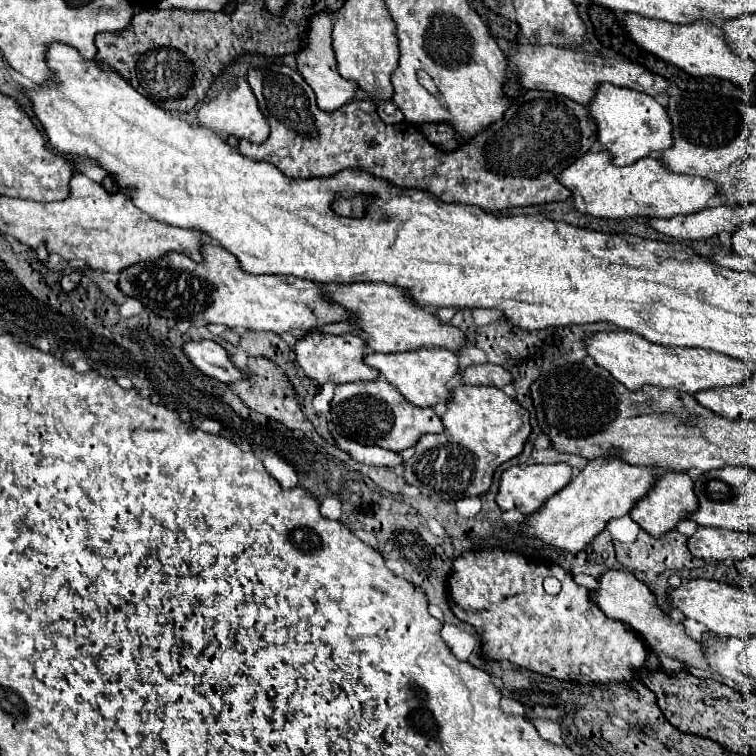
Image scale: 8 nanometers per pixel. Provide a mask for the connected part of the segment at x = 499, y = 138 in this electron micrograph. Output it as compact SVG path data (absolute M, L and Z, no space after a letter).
M270 65L264 69L250 67L248 83L270 123L270 137L256 145L250 141L240 141L238 149L250 157L260 161L272 161L288 179L310 179L310 177L328 177L342 169L368 169L372 175L378 175L386 181L392 181L400 187L412 187L430 191L444 203L464 203L476 205L484 211L500 211L518 205L541 205L566 201L570 191L558 181L558 175L570 167L578 157L590 151L592 143L598 139L596 123L592 121L588 109L568 97L550 93L550 91L528 91L522 97L514 99L504 119L494 123L488 131L480 133L472 143L462 145L454 151L440 151L432 143L428 143L420 131L414 131L410 123L386 125L376 115L376 105L366 101L350 101L334 113L324 113L318 109L312 89L306 85L304 77L286 67L286 65Z

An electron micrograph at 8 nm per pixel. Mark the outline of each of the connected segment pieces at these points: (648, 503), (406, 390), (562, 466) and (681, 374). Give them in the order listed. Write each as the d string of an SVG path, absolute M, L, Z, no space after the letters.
M666 471L658 475L658 481L654 485L654 489L634 505L634 509L630 511L630 517L652 537L664 537L668 531L676 529L676 525L680 521L684 521L692 511L698 509L698 499L694 493L694 481L686 475L686 473L674 473L674 471Z
M418 349L418 351L404 351L404 353L378 353L372 351L364 357L364 363L378 369L400 393L418 407L434 407L438 403L448 403L452 391L448 387L450 379L460 373L458 357L448 349Z
M554 463L554 465L516 465L502 473L500 479L500 491L496 497L496 503L502 511L508 509L520 509L524 515L536 513L554 493L564 489L570 483L572 467L566 463Z
M606 331L596 333L586 341L588 355L594 361L612 373L628 389L642 389L644 385L656 385L660 389L678 389L686 393L698 393L714 387L726 385L744 385L750 375L750 367L740 361L706 349L684 349L684 347L666 347L650 343L638 333L632 331Z

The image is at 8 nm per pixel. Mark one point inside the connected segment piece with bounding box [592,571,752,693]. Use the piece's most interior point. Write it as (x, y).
(621, 596)

